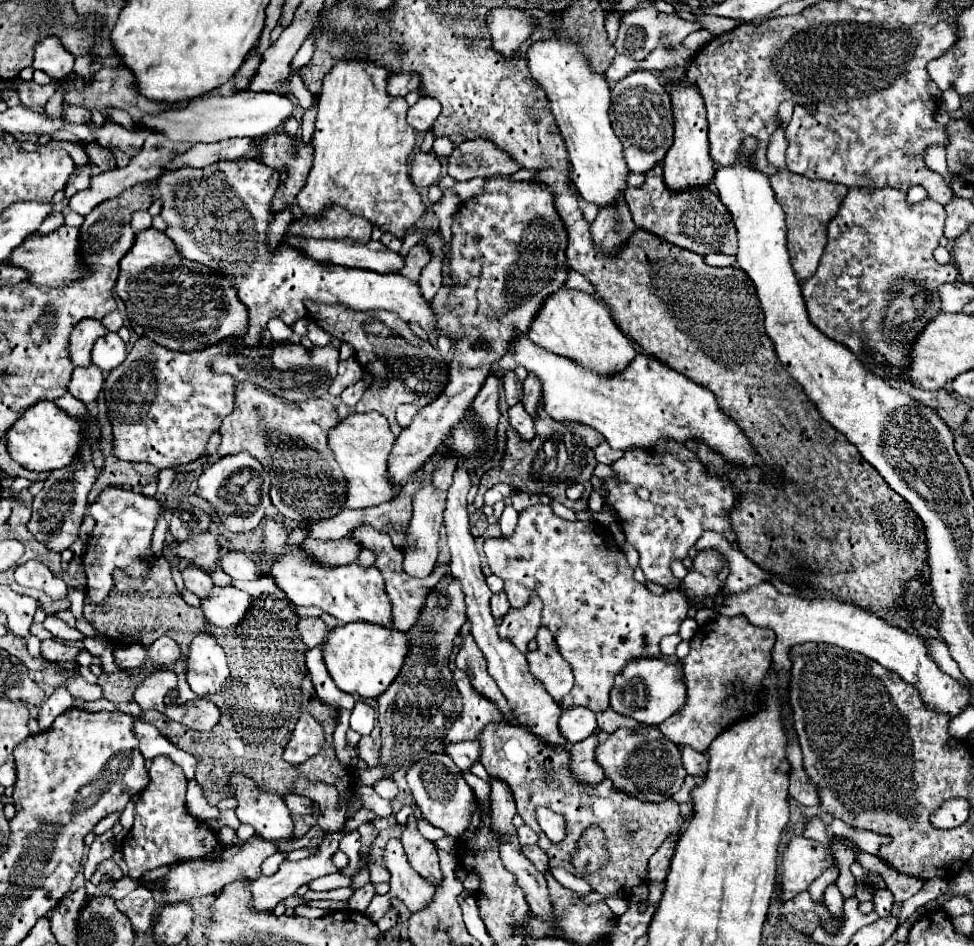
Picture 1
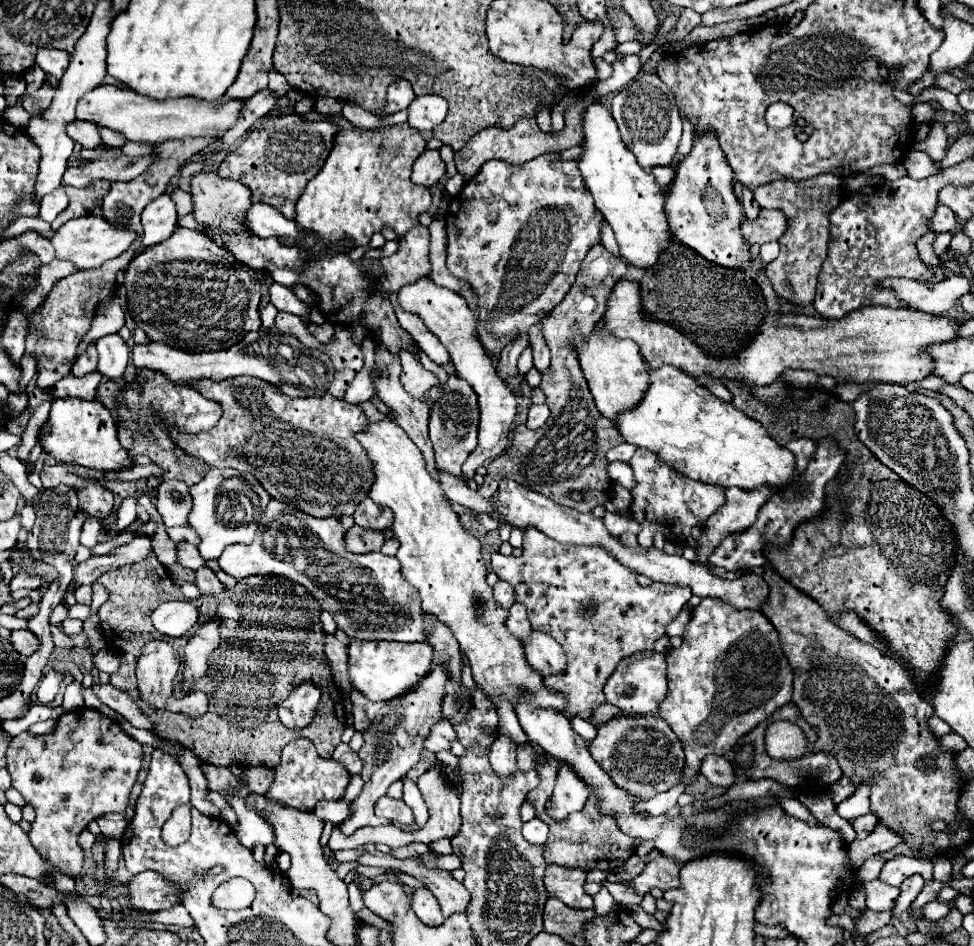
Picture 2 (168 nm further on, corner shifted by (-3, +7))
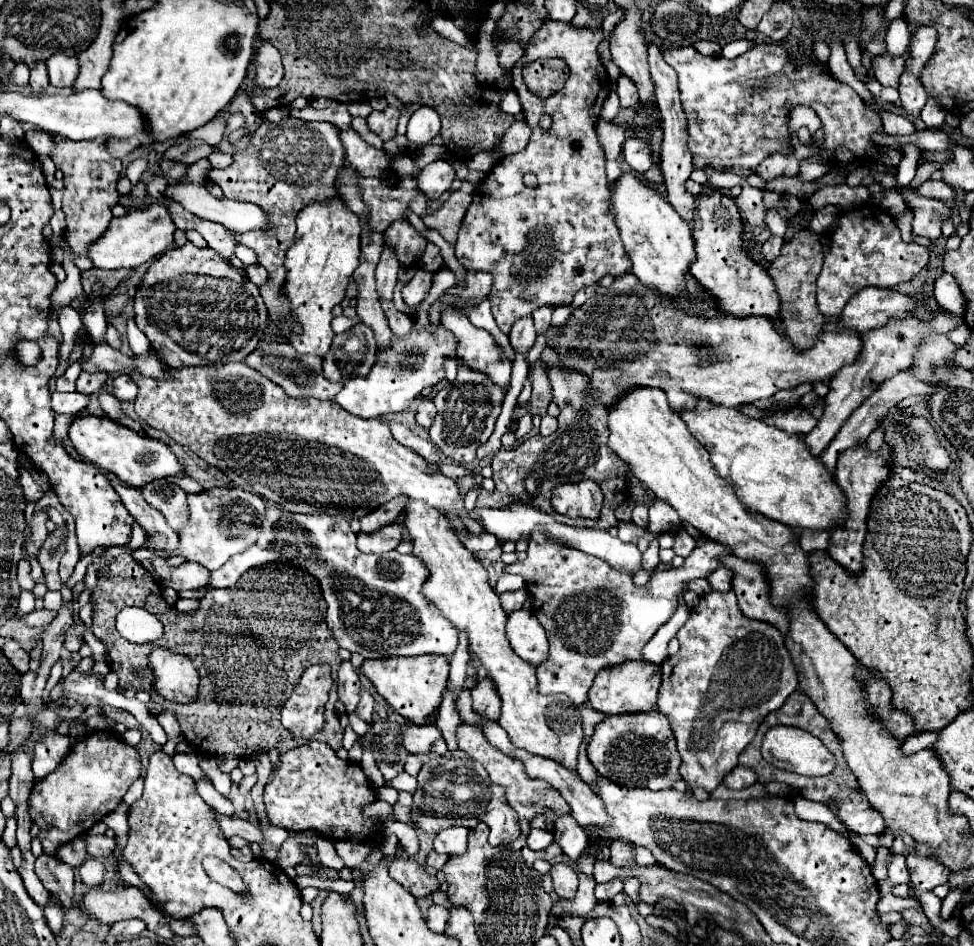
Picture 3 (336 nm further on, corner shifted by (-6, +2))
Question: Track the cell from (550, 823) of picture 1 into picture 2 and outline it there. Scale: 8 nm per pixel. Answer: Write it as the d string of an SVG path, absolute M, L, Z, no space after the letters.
M562 764L554 794L546 804L546 813L554 816L556 820L564 820L572 812L578 812L584 808L588 794L590 794L590 788L574 774L574 770L570 770L570 766Z

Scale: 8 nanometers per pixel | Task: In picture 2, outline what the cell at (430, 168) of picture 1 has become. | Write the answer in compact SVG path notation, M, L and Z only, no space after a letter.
M424 150L412 168L414 184L422 184L426 188L438 184L438 180L446 174L446 164L440 158L438 150Z

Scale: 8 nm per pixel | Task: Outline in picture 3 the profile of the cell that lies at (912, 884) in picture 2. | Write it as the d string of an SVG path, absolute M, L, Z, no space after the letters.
M911 837L903 839L907 841L907 867L909 867L909 875L911 875L911 883L917 891L933 891L937 885L943 885L949 881L951 871L939 863L937 859L925 859L915 855L915 843Z

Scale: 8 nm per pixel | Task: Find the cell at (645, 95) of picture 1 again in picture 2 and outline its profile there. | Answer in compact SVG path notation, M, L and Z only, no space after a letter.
M642 74L626 88L622 88L612 98L612 116L618 124L622 142L626 148L630 148L630 152L634 152L642 168L650 170L654 166L670 166L682 136L682 118L678 114L672 92L656 74Z

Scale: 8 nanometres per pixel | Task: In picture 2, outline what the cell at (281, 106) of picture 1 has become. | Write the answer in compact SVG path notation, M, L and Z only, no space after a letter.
M98 86L86 92L76 104L76 120L92 122L102 128L110 128L114 132L124 134L128 140L160 144L172 138L186 138L186 136L218 136L222 138L224 132L240 118L244 102L202 102L194 98L176 98L176 100L154 100L142 94L130 92L128 88L118 86Z

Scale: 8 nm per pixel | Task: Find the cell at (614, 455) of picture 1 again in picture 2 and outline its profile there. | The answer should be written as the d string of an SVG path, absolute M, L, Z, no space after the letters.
M620 444L620 446L616 446L616 448L612 448L610 452L608 452L608 460L610 462L628 462L630 458L632 458L632 454L634 454L634 446L632 444Z

